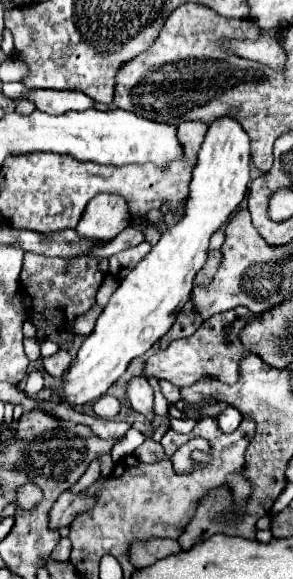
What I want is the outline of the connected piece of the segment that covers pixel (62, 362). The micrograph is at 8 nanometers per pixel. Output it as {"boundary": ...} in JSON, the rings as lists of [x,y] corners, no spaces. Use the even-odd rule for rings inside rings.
{"boundary":[[[60,349],[56,355],[46,357],[46,359],[42,361],[42,365],[44,365],[44,369],[46,369],[48,375],[52,375],[52,377],[62,377],[62,375],[66,373],[66,367],[70,365],[70,361],[72,361],[72,357],[68,355],[68,351]]]}

